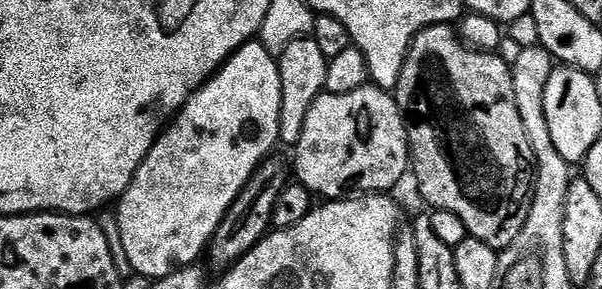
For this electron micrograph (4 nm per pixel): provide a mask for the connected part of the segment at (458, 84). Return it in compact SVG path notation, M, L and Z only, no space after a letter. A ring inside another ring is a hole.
M448 22L436 23L430 27L423 28L418 35L413 37L409 46L409 52L405 58L405 64L401 70L401 76L395 88L395 98L405 115L405 125L409 129L411 175L417 178L417 191L430 203L430 208L433 211L455 213L455 217L459 217L459 221L463 221L466 232L472 238L479 241L487 241L487 245L491 245L491 249L495 249L500 253L511 245L511 241L515 241L515 237L519 237L519 233L527 221L527 213L529 212L530 205L533 203L537 158L531 149L531 141L527 137L527 129L523 129L523 117L519 117L519 105L515 105L515 81L513 80L512 66L492 50L491 52L476 51L475 48L468 47L457 36L456 29L449 26Z

